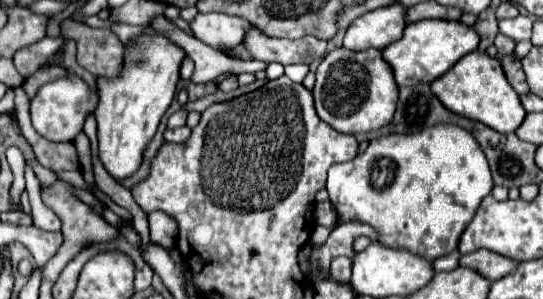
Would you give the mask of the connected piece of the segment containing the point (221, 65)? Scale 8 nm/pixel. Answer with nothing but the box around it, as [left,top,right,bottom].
[150,16,267,82]

